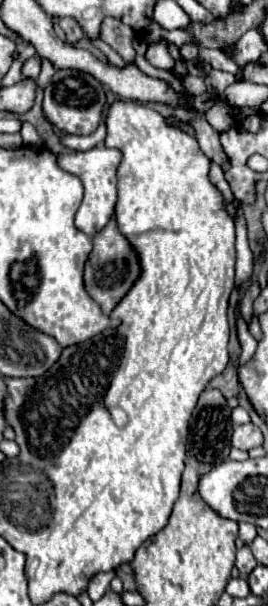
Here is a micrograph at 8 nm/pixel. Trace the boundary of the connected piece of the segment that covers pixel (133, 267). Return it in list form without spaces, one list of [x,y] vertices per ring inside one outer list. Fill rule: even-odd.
[[[116,217],[108,221],[108,225],[94,235],[94,249],[86,261],[84,269],[84,287],[88,295],[100,305],[104,315],[110,315],[110,311],[122,301],[122,297],[130,291],[130,287],[140,277],[140,257],[130,245],[130,241],[120,233],[116,225]]]

